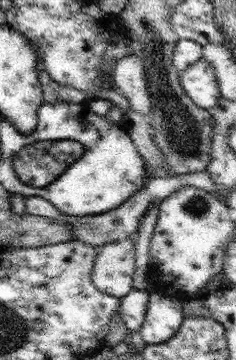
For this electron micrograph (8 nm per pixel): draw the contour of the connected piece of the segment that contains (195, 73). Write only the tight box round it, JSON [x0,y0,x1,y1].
[180,58,220,110]

